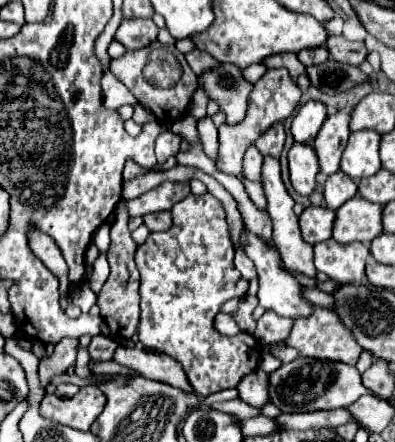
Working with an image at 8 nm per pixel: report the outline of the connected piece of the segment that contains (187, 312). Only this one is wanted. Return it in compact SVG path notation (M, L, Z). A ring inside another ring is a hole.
M188 195L172 207L172 217L174 225L168 231L150 233L146 243L136 251L142 299L138 339L146 349L166 353L182 363L194 391L206 397L210 393L236 387L244 375L258 369L260 347L254 335L238 333L234 337L226 337L214 329L214 317L220 313L222 303L232 297L244 297L248 281L242 279L240 271L234 267L234 247L226 225L226 211L214 195Z

